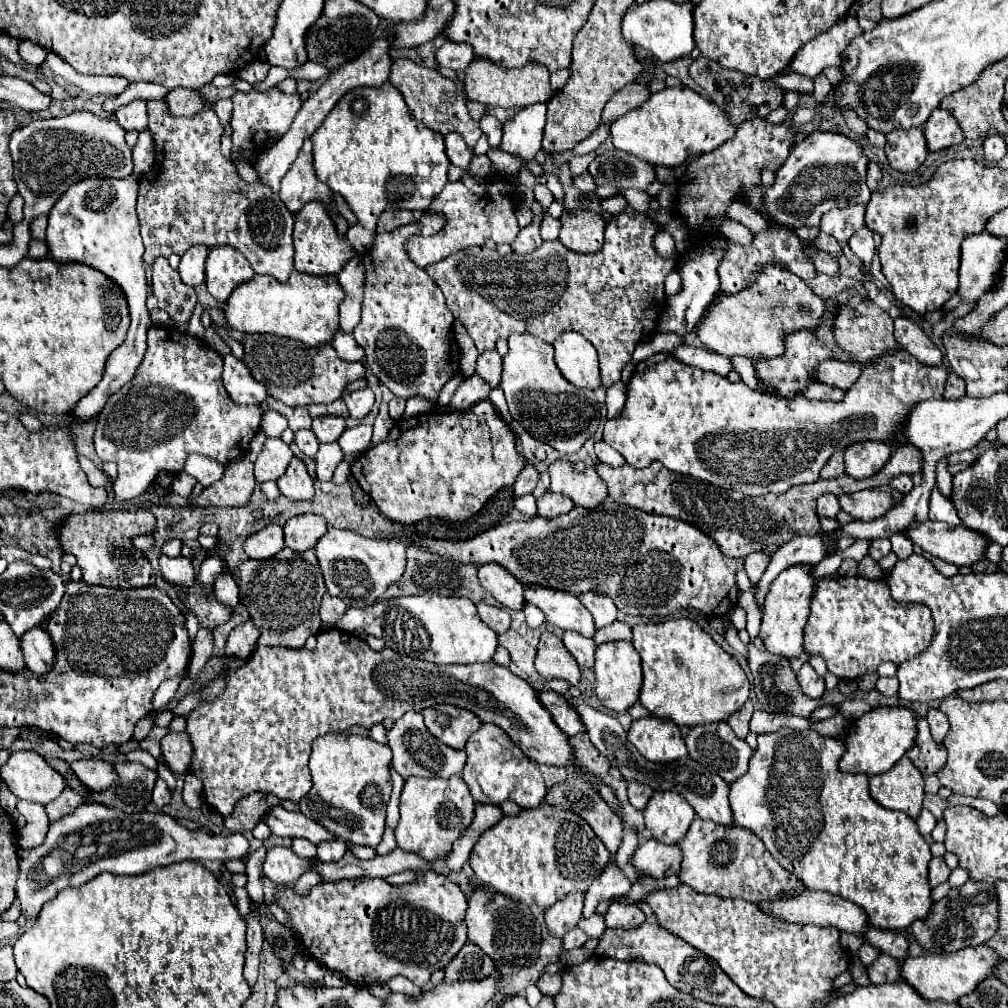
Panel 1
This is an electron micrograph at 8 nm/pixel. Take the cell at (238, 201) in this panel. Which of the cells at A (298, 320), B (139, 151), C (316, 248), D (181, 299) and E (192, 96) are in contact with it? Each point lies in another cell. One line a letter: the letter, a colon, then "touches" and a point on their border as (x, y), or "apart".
A: touches (274, 277)
B: touches (154, 152)
C: touches (293, 242)
D: touches (158, 256)
E: touches (182, 116)

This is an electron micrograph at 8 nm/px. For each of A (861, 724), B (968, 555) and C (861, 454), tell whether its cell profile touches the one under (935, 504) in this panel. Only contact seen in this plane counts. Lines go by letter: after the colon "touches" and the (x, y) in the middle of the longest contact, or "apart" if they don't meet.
A: apart
B: touches (945, 522)
C: apart

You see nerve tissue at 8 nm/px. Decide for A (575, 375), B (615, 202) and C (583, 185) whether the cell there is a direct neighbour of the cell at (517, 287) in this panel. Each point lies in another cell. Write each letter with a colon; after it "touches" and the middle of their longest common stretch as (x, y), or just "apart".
A: touches (591, 343)
B: touches (620, 213)
C: apart

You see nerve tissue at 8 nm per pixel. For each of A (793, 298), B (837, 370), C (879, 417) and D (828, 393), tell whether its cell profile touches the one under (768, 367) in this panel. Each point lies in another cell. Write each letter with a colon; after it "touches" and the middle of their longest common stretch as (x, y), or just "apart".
A: touches (783, 344)
B: touches (821, 365)
C: touches (786, 398)
D: touches (808, 386)

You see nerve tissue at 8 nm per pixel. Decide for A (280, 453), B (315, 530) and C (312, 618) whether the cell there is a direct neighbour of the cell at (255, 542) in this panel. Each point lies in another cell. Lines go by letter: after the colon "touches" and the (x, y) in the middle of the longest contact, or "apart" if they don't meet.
A: apart
B: touches (283, 536)
C: touches (267, 558)

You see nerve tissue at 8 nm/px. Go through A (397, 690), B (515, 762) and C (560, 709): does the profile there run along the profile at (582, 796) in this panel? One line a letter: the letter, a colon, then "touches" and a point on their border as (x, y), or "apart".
A: touches (596, 793)
B: touches (555, 784)
C: apart

